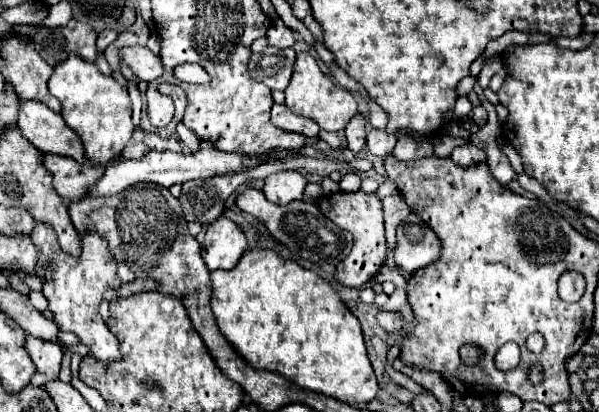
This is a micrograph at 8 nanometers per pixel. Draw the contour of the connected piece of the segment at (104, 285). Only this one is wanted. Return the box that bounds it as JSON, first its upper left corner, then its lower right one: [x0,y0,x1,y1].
[32,223,122,363]

